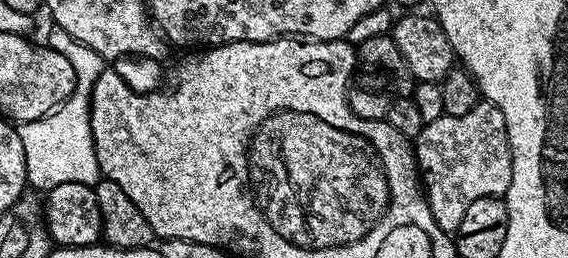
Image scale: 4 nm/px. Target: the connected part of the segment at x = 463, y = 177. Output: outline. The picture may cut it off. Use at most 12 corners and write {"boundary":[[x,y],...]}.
{"boundary":[[481,101],[414,141],[430,213],[455,233],[482,197],[507,196],[504,115]]}

